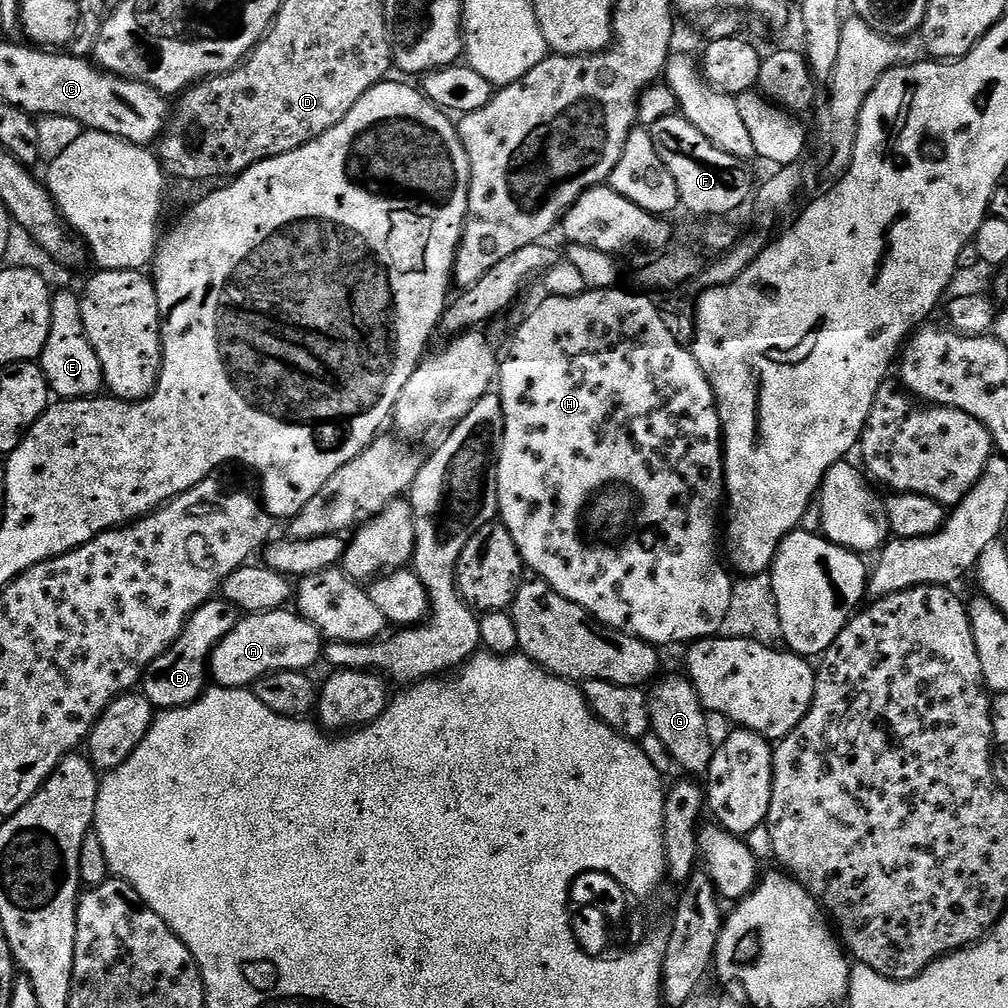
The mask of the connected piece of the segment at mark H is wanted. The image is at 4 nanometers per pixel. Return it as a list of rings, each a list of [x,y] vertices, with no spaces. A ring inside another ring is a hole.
[[[616,286],[596,291],[585,290],[581,296],[571,296],[570,298],[545,295],[544,301],[517,326],[516,333],[513,334],[512,341],[508,344],[508,353],[505,356],[503,353],[498,364],[498,395],[504,411],[504,435],[500,438],[500,454],[496,462],[496,485],[498,486],[498,506],[500,507],[498,516],[506,526],[506,530],[510,530],[510,538],[514,538],[514,544],[518,546],[520,557],[523,558],[525,565],[531,571],[533,568],[536,571],[533,573],[539,579],[547,582],[558,594],[562,594],[562,598],[582,606],[595,620],[600,620],[606,626],[617,628],[631,636],[637,636],[638,639],[645,640],[647,644],[657,646],[681,644],[684,646],[693,640],[707,640],[708,637],[717,635],[731,602],[734,580],[728,577],[729,569],[727,567],[724,569],[716,561],[716,519],[719,516],[721,519],[722,505],[726,500],[724,491],[724,431],[720,428],[720,415],[716,409],[714,390],[710,386],[706,374],[702,374],[702,366],[698,366],[691,351],[680,346],[674,340],[673,335],[666,330],[666,325],[662,322],[661,309],[656,308],[655,302],[647,300],[644,296],[635,296],[632,292],[619,292],[619,290],[620,288]]]

